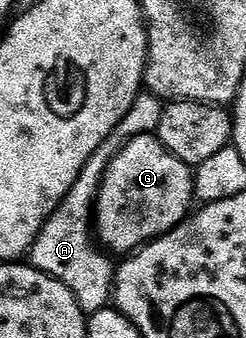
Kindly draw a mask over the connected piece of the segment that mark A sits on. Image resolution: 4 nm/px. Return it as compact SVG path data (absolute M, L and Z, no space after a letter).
M143 90L139 97L129 106L129 114L117 122L113 134L93 150L93 158L85 162L81 174L77 174L77 182L65 194L57 210L47 219L45 226L37 234L29 253L29 263L38 272L44 272L49 278L61 282L77 298L81 310L88 314L100 312L113 300L116 265L111 264L112 257L101 251L96 237L93 235L93 213L99 195L99 187L108 166L117 158L117 154L125 145L138 136L150 136L158 133L161 114L165 104L153 93Z

